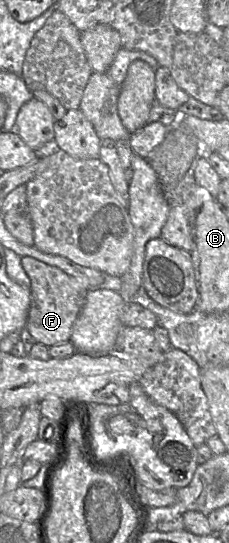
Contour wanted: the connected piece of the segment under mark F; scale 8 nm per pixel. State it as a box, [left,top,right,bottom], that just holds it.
[21,257,89,348]

